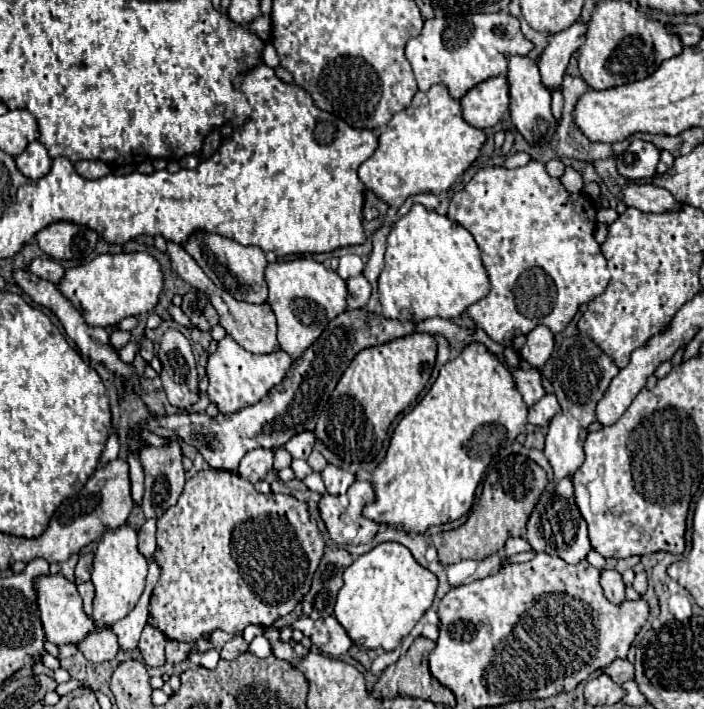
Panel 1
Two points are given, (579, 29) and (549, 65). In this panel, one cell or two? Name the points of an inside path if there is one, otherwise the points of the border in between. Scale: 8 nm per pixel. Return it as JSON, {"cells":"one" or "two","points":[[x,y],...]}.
{"cells":"one","points":[[563,47]]}

